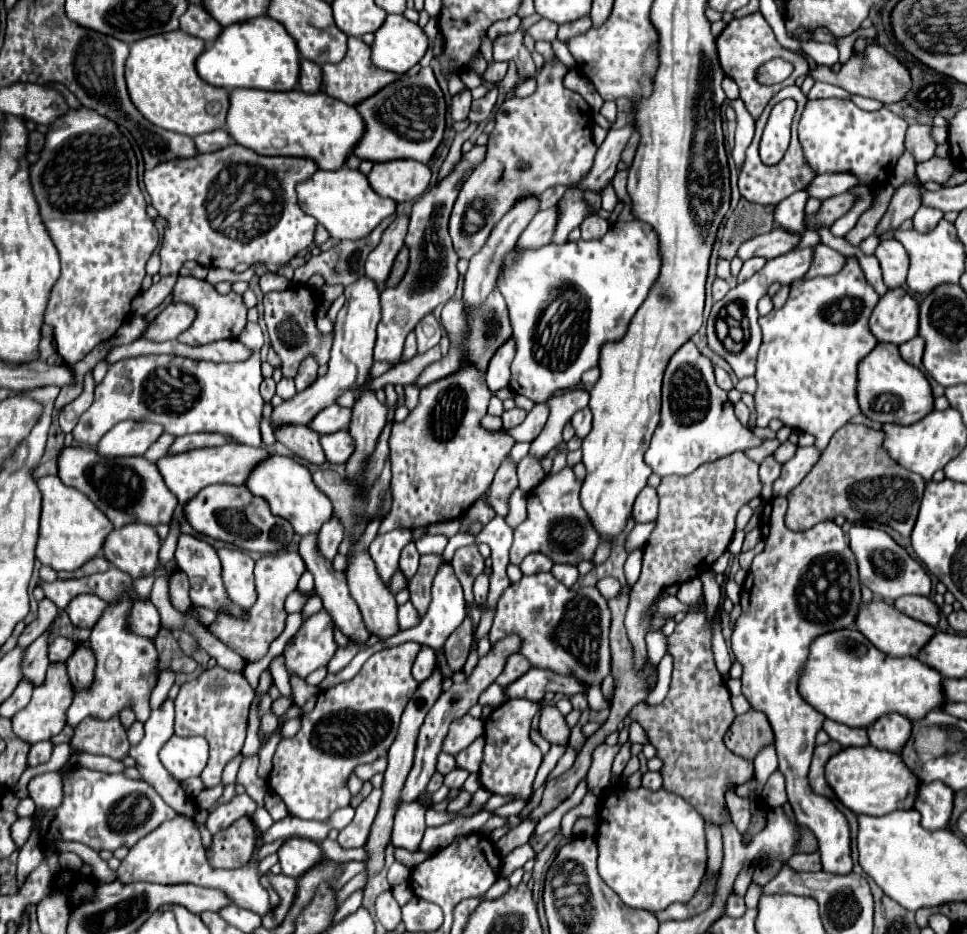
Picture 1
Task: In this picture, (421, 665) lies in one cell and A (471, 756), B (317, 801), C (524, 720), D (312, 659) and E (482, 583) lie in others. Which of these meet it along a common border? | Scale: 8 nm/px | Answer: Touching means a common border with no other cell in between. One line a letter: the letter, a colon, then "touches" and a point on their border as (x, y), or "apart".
A: apart
B: touches (412, 664)
C: apart
D: apart
E: apart

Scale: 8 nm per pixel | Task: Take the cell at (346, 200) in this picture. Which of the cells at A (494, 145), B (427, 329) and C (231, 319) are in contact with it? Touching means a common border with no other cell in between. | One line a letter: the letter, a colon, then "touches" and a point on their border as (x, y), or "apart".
A: apart
B: apart
C: apart

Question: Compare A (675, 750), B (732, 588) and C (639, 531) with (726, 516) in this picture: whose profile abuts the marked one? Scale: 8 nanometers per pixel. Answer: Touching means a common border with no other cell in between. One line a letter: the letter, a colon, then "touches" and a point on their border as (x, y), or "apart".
A: touches (689, 579)
B: apart
C: touches (650, 532)

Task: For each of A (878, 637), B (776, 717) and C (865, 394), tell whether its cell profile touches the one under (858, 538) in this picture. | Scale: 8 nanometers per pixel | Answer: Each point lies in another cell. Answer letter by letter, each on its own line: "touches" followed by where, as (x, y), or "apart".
A: touches (883, 599)
B: touches (856, 560)
C: apart

